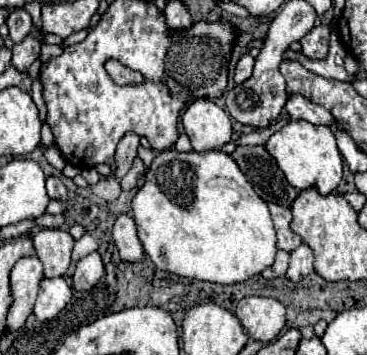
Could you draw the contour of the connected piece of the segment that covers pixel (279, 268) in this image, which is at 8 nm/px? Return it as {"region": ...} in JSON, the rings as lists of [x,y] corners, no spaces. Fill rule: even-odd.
{"region":[[[278,251],[274,265],[272,265],[270,269],[266,269],[262,275],[264,275],[266,279],[276,279],[276,277],[286,275],[286,269],[288,269],[288,259],[290,259],[290,255],[288,255],[286,251]]]}

